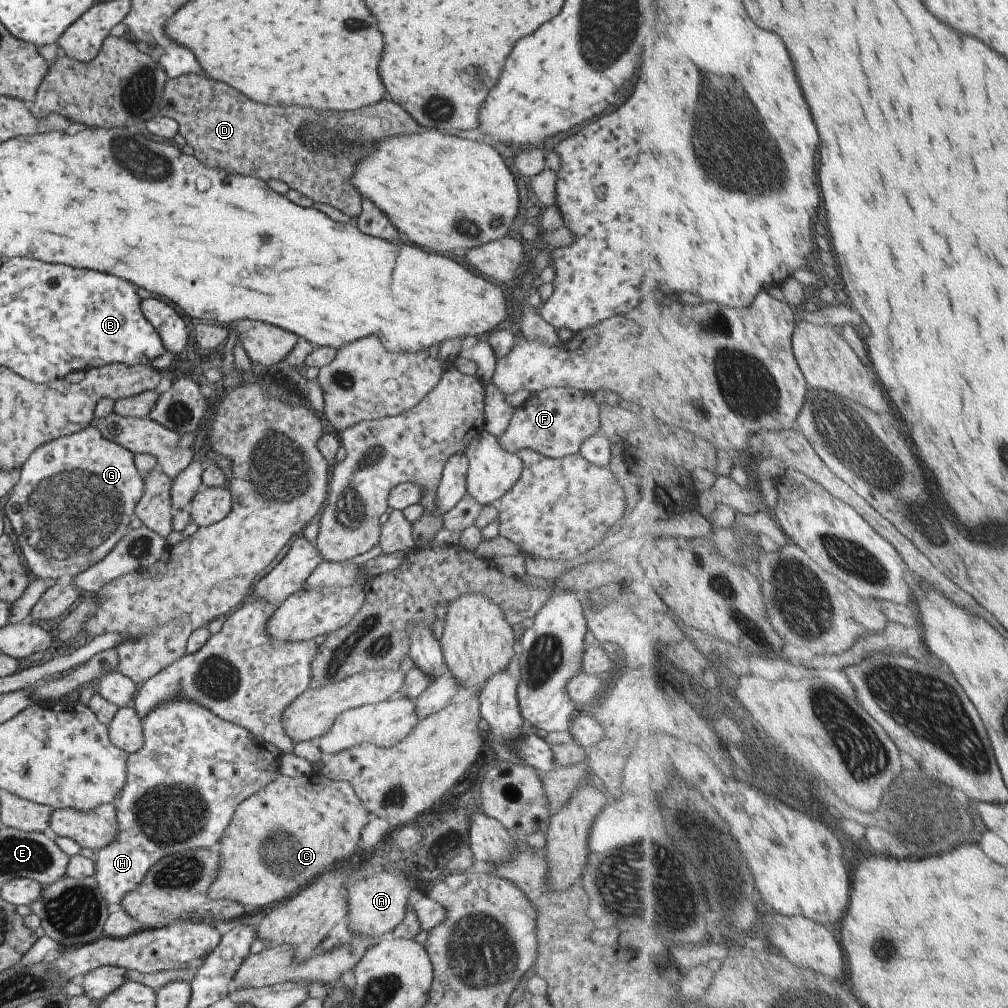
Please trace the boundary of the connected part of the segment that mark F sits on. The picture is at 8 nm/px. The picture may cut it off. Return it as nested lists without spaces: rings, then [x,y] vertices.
[[[547,387],[530,394],[514,410],[506,429],[495,438],[500,448],[508,453],[527,448],[550,459],[577,455],[582,442],[597,434],[597,413],[598,404],[588,393],[573,387]]]

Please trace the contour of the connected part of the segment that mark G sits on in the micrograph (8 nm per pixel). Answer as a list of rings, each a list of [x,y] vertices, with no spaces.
[[[87,426],[78,433],[73,433],[58,439],[46,442],[41,447],[37,447],[27,460],[22,464],[19,470],[19,480],[17,484],[10,490],[4,498],[2,512],[7,516],[9,524],[17,537],[17,546],[23,551],[21,556],[25,560],[25,568],[31,578],[43,579],[45,582],[55,581],[63,574],[73,576],[82,570],[93,566],[99,562],[109,552],[119,539],[127,532],[127,524],[133,518],[133,510],[136,502],[141,498],[143,492],[143,478],[139,476],[134,465],[134,453],[124,449],[122,446],[116,445],[114,442],[108,441],[99,434],[97,429]]]

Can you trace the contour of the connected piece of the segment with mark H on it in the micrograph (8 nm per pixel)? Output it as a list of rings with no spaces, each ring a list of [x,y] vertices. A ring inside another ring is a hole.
[[[173,697],[155,705],[140,719],[140,725],[141,748],[128,755],[123,786],[110,802],[117,823],[114,839],[100,848],[94,858],[93,875],[111,909],[121,902],[124,894],[137,887],[151,865],[164,856],[195,849],[215,850],[235,807],[280,775],[280,762],[285,754],[187,697]]]

